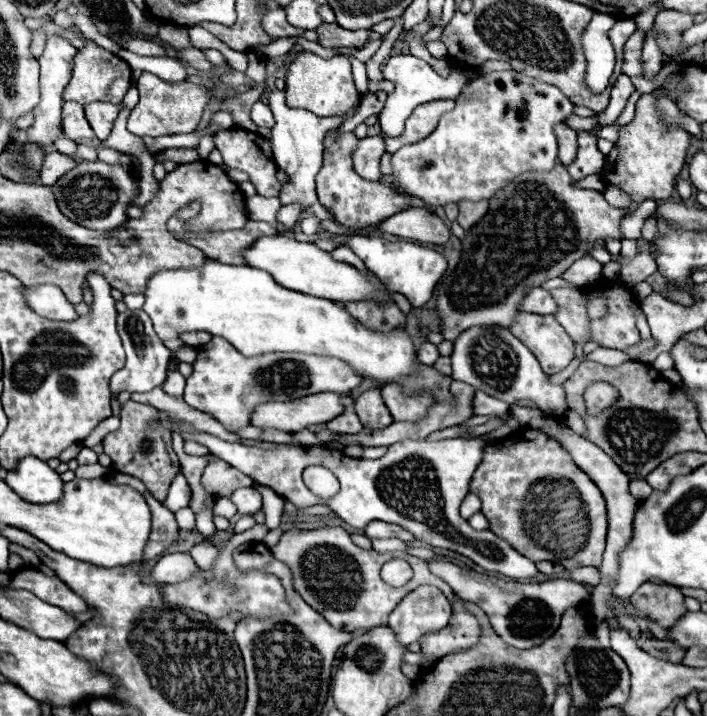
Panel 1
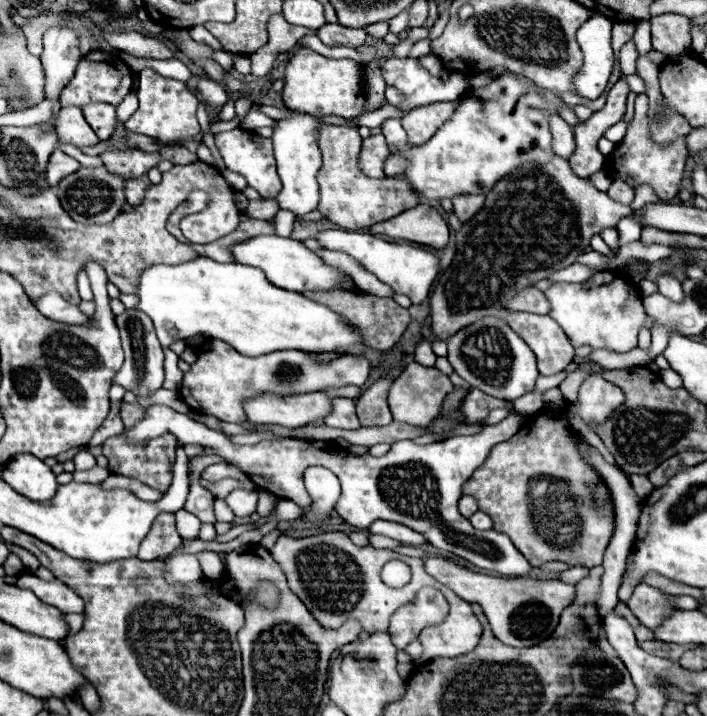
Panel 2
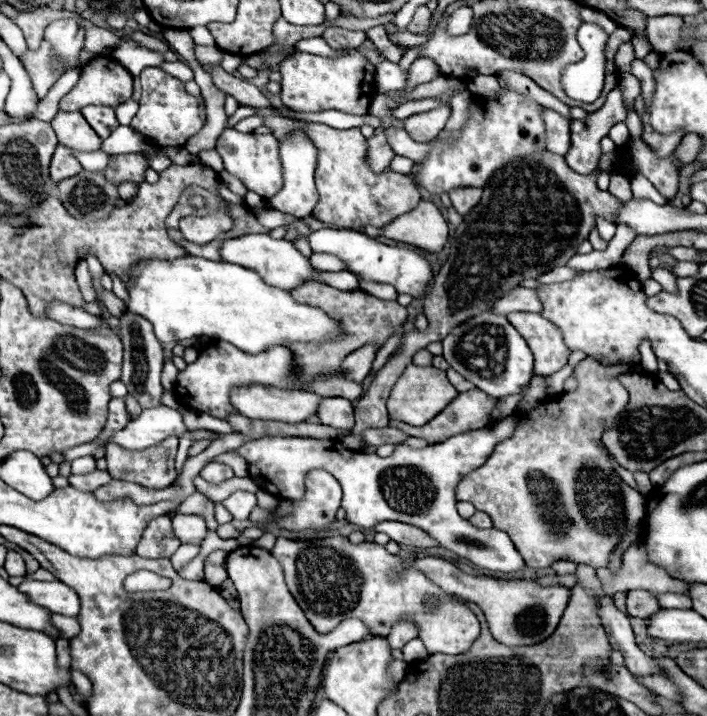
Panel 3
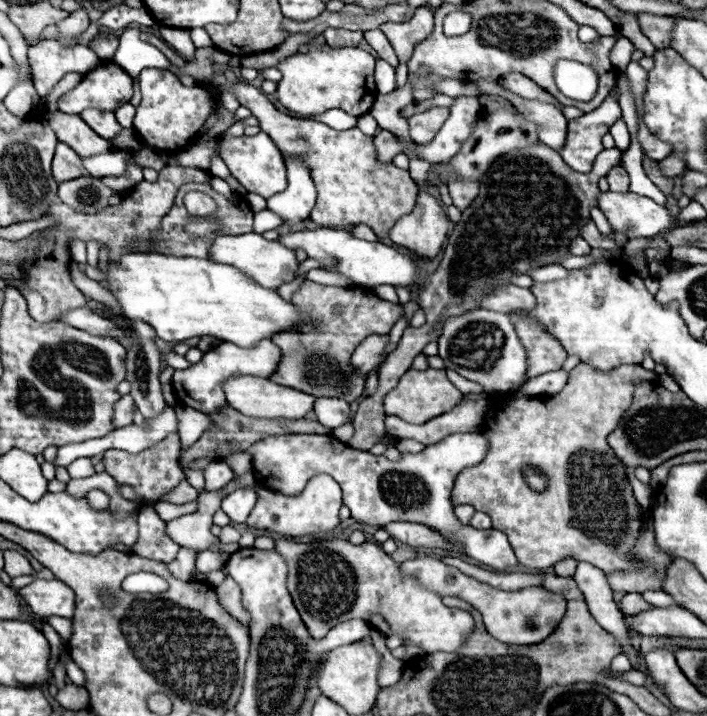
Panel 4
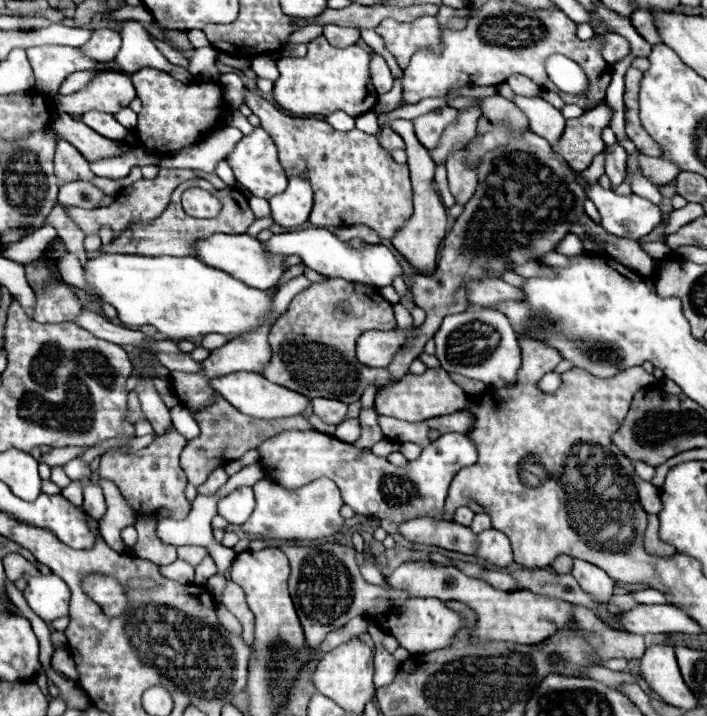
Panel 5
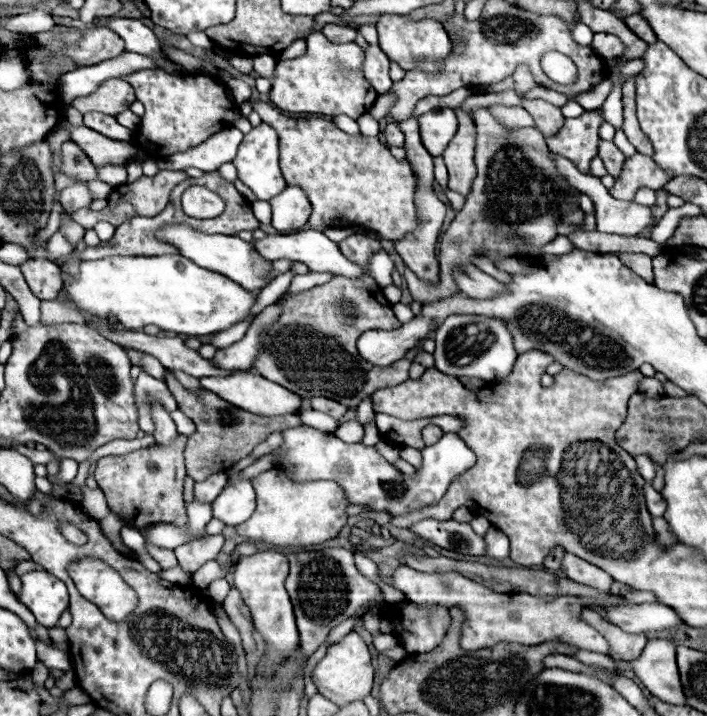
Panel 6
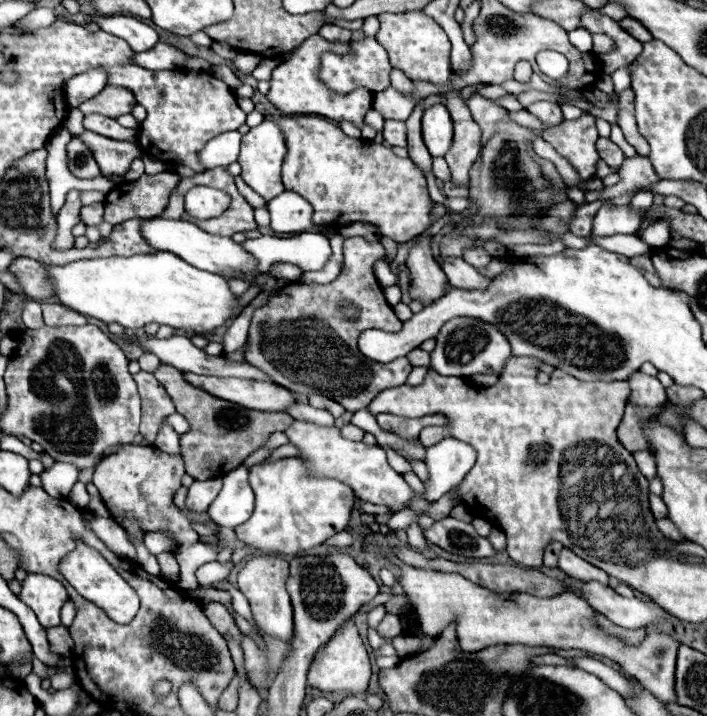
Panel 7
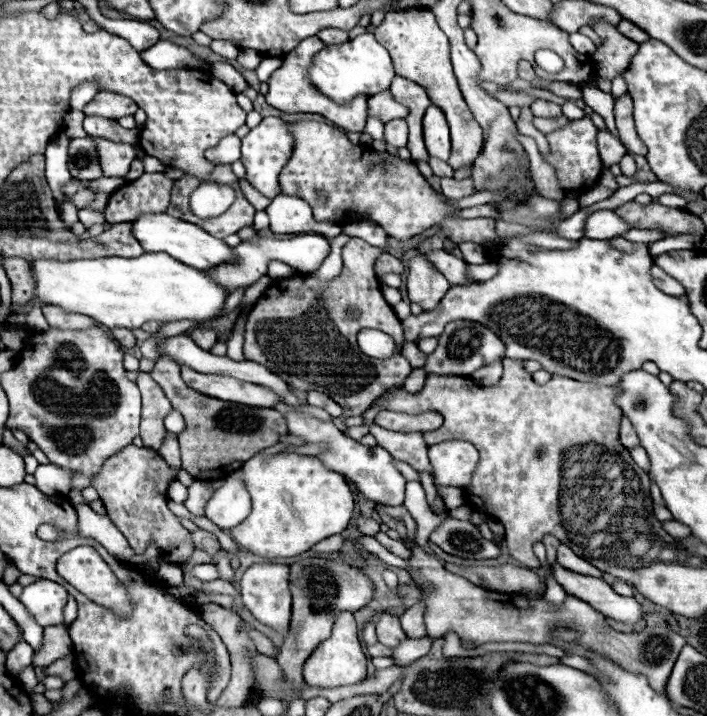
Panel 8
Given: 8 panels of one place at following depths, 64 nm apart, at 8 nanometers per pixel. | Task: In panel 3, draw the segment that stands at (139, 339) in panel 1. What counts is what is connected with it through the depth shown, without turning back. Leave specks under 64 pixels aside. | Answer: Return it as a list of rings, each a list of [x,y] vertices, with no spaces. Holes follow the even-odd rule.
[[[126,312],[120,318],[120,336],[124,344],[124,364],[122,364],[122,376],[120,382],[126,384],[128,392],[140,402],[142,408],[152,408],[160,406],[160,396],[162,396],[162,364],[164,364],[164,350],[160,340],[154,336],[152,324],[146,318],[140,318],[138,314]]]

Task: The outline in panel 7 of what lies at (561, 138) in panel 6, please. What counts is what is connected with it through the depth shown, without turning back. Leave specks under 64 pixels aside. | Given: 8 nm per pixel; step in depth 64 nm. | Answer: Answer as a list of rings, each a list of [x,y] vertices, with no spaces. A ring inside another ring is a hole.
[[[584,114],[578,120],[564,120],[560,126],[544,132],[546,142],[564,156],[582,178],[594,176],[594,166],[598,160],[596,152],[596,118],[592,114]]]

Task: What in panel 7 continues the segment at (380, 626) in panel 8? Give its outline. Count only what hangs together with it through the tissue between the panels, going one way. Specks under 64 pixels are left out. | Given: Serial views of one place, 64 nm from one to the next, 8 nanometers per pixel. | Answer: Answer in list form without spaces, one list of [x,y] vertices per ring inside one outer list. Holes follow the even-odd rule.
[[[384,616],[384,620],[378,624],[378,634],[380,636],[384,636],[384,638],[388,638],[388,640],[392,640],[392,638],[396,638],[396,636],[400,636],[402,634],[402,622],[400,622],[400,616]]]

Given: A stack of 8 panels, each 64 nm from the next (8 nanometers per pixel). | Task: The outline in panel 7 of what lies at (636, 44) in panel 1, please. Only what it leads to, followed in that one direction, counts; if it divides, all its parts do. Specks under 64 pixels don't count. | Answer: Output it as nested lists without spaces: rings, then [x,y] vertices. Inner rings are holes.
[[[594,34],[592,36],[594,38],[594,52],[596,54],[604,54],[604,52],[608,52],[608,50],[612,50],[612,46],[616,46],[614,42],[612,42],[612,38],[606,38],[606,34]]]

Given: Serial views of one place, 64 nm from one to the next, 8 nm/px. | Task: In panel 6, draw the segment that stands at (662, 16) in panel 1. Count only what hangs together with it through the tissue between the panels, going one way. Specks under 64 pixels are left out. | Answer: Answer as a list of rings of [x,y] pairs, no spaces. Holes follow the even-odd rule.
[[[632,14],[632,16],[626,16],[626,18],[624,18],[624,22],[626,22],[626,24],[628,24],[628,28],[630,28],[636,36],[640,36],[644,42],[652,44],[652,42],[656,42],[656,40],[658,40],[658,38],[656,38],[656,34],[652,32],[650,24],[646,22],[646,18],[644,18],[642,14]]]

